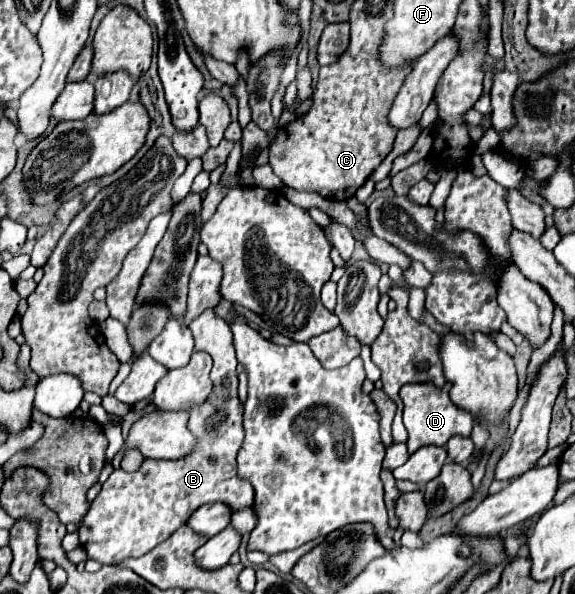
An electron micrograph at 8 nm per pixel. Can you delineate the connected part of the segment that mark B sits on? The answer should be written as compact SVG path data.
M205 309L199 317L195 317L189 323L189 329L195 337L195 349L205 351L213 357L213 369L211 369L211 379L215 383L215 389L205 405L193 407L189 411L189 429L199 439L199 445L193 453L185 455L183 459L143 459L141 467L133 473L127 473L125 469L117 467L109 479L103 483L101 493L93 501L89 513L85 515L83 523L79 525L79 539L81 547L87 551L87 559L99 561L101 565L115 565L117 561L125 561L129 557L141 557L147 551L151 551L155 545L171 537L173 531L177 531L189 515L199 509L205 503L225 503L229 505L231 513L241 511L245 507L253 505L253 487L247 481L239 481L237 477L237 465L235 465L235 455L241 447L243 441L243 405L237 399L237 359L235 359L235 349L233 349L233 337L229 325L215 313L215 309Z

